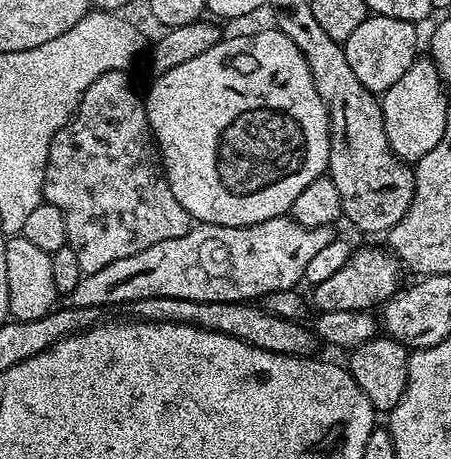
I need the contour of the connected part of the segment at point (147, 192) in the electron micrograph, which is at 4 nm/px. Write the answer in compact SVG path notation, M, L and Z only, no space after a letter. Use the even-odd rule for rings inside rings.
M127 71L107 72L90 82L90 90L82 94L76 113L66 126L56 131L48 147L44 199L62 210L66 218L67 248L74 250L84 274L103 270L110 262L118 262L118 258L130 258L130 254L138 254L138 250L146 250L146 246L166 242L169 238L182 238L194 224L188 212L182 210L182 202L174 198L174 190L170 190L160 150L148 124L144 96L136 93L128 75Z

